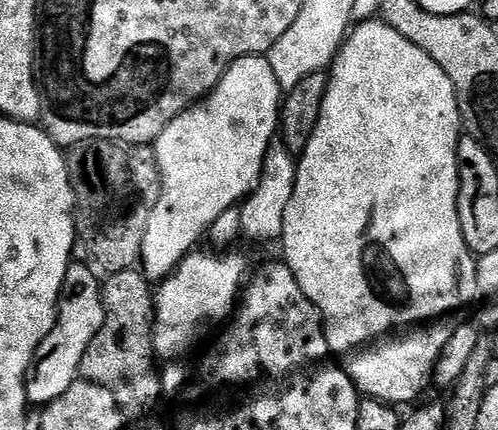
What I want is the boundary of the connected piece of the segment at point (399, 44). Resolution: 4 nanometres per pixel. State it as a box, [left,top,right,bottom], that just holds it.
[281,20,477,404]

